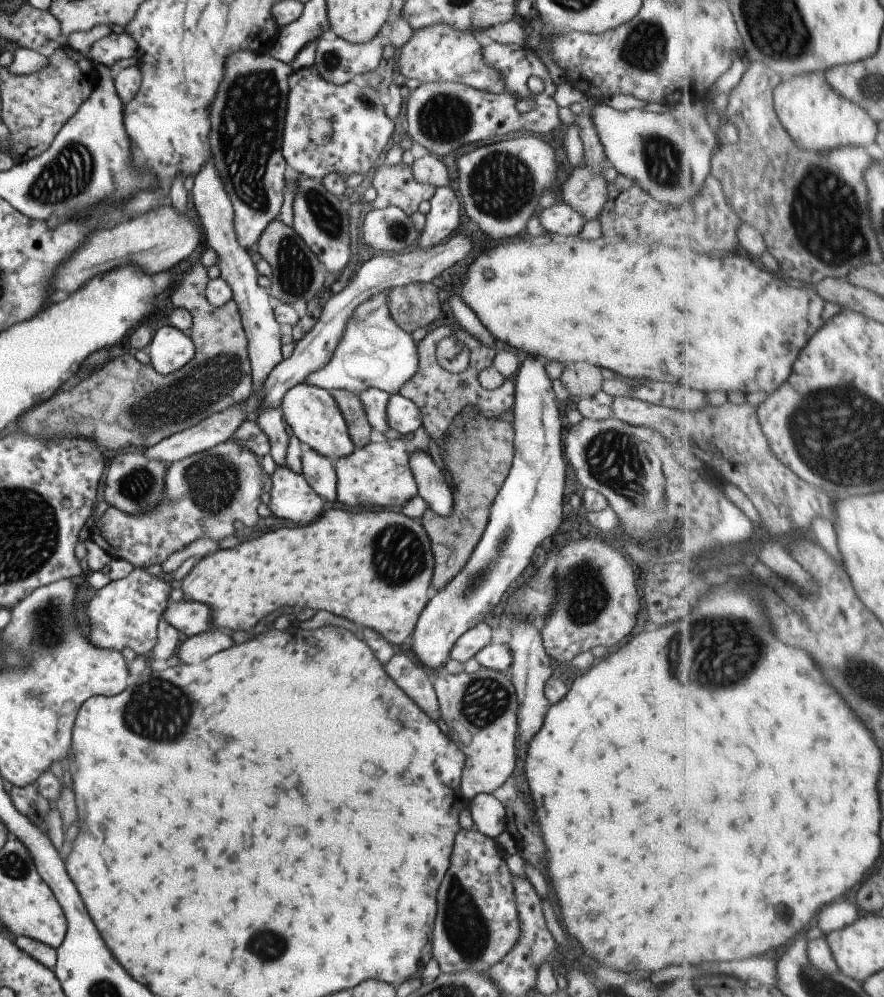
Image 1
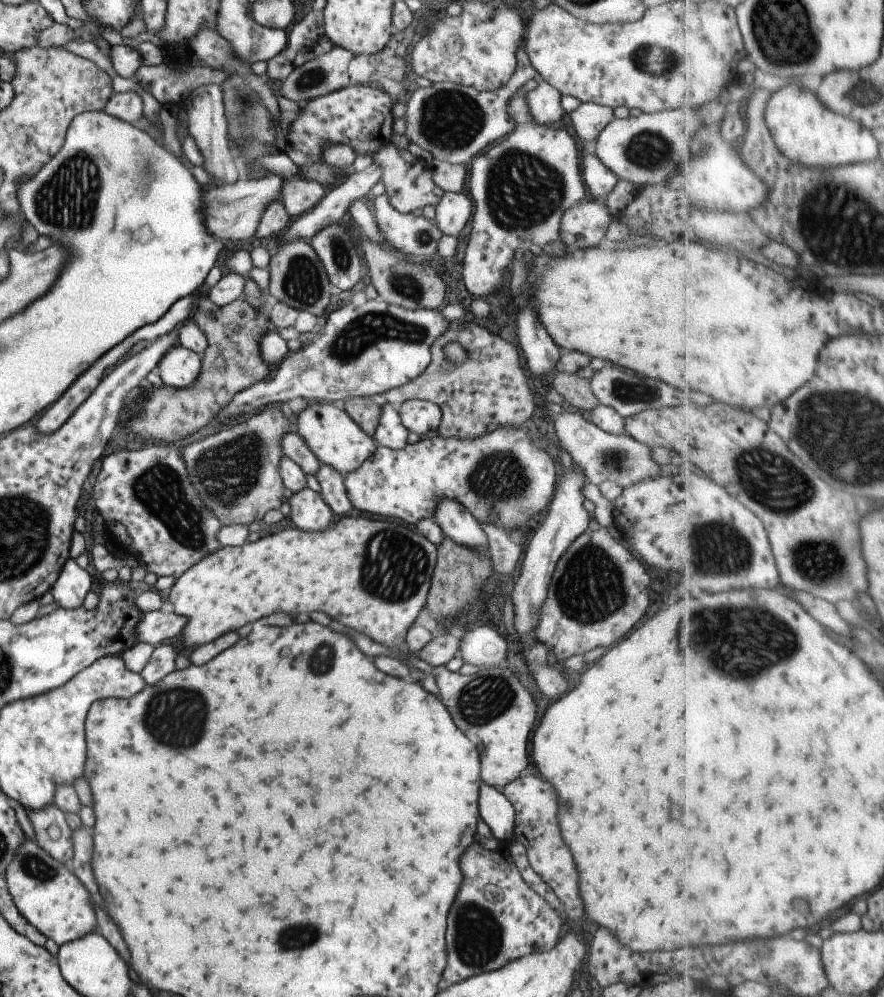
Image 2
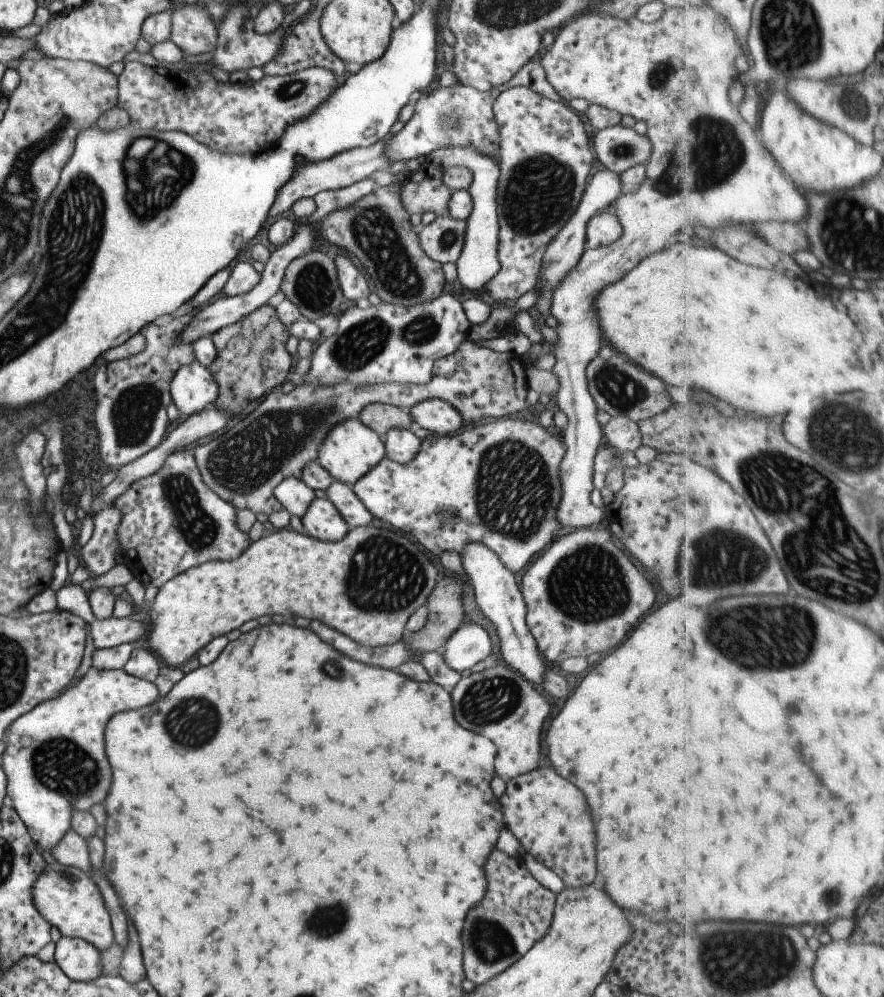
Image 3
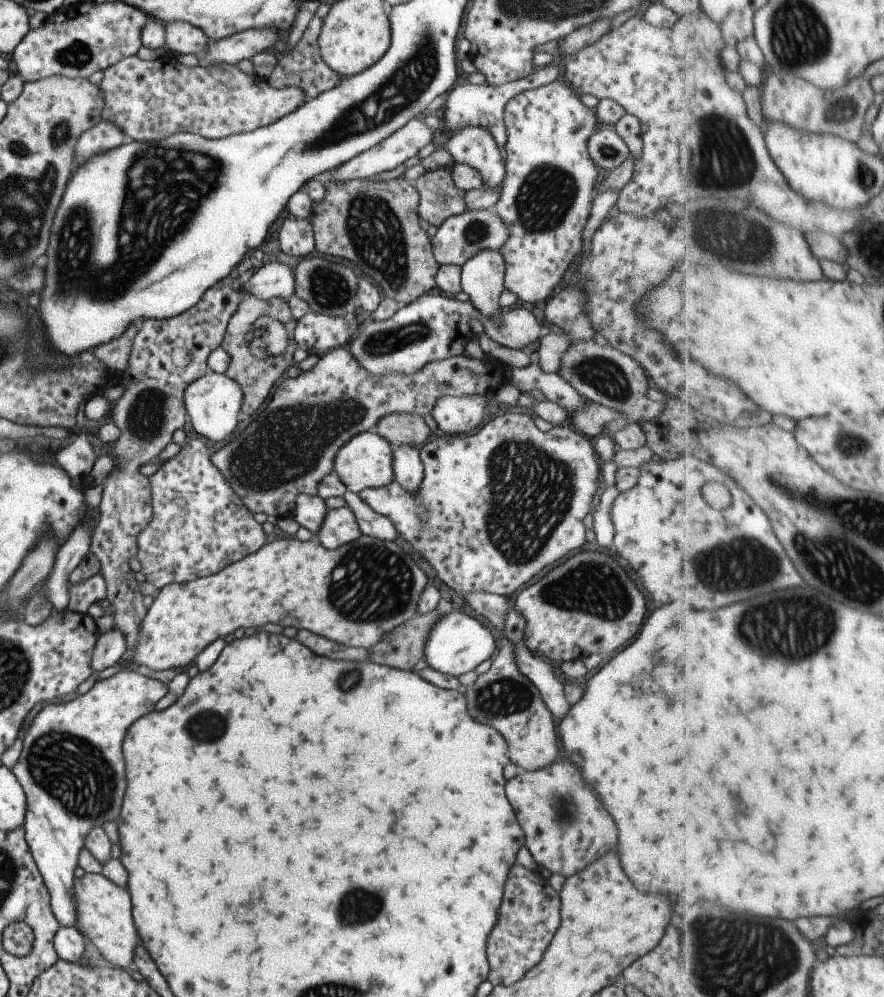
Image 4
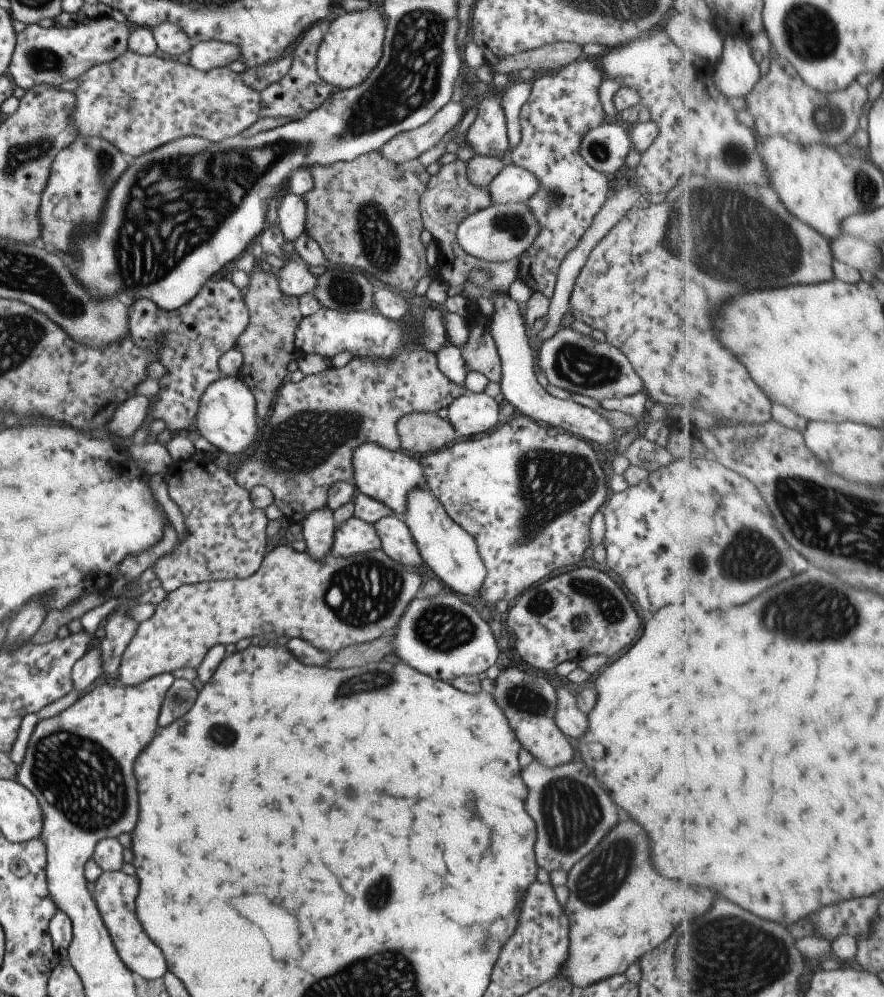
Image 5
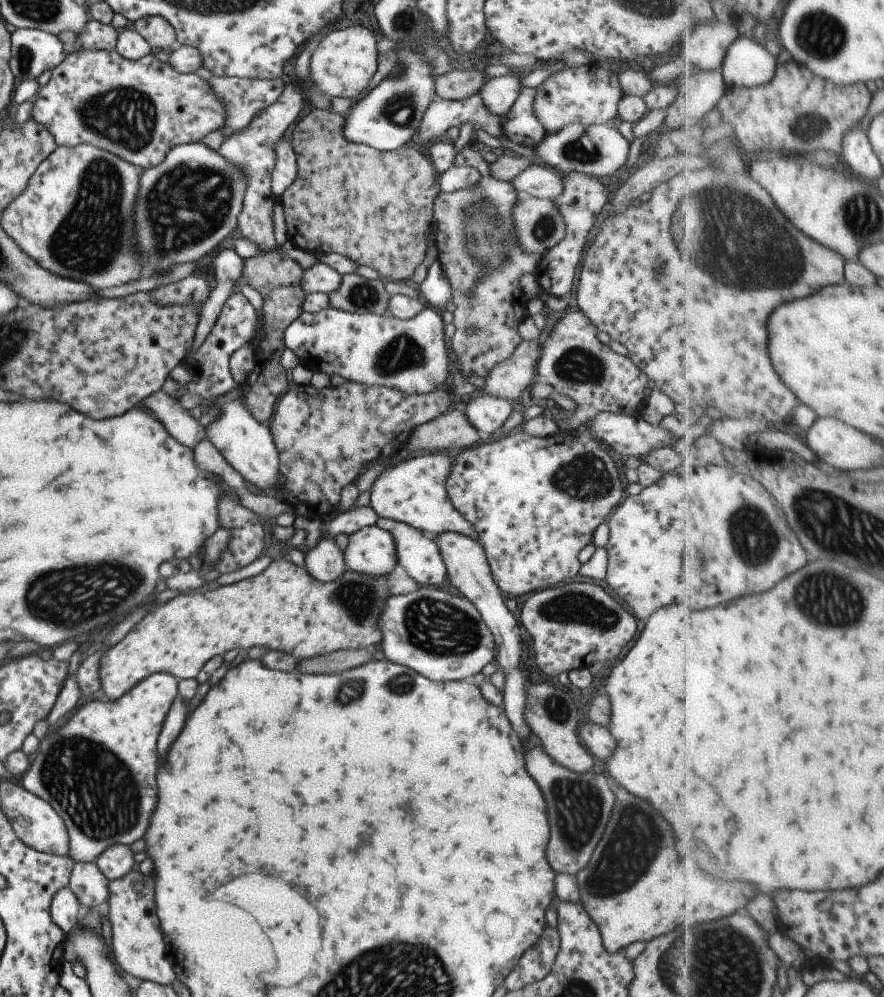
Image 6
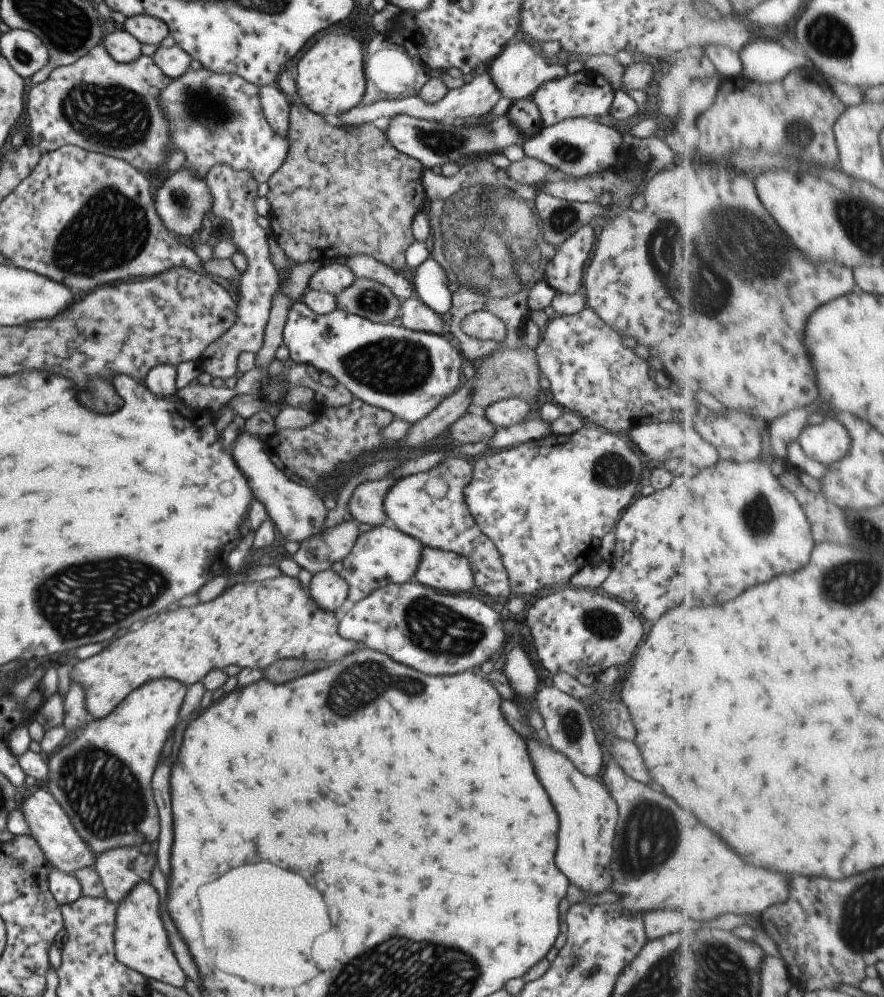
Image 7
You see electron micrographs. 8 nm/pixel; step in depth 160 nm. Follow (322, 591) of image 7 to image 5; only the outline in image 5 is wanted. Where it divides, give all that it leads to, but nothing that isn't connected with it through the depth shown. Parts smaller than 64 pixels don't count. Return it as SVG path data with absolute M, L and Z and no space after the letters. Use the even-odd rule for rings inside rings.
M329 507L312 510L300 522L300 538L304 540L305 552L310 554L310 557L322 559L325 553L330 552L333 531L336 527L331 513L332 510Z

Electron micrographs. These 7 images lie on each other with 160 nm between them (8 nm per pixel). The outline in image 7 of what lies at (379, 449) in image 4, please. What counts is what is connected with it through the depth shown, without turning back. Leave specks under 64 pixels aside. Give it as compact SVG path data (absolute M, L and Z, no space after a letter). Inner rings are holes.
M447 455L430 470L395 481L383 497L383 512L387 523L407 533L421 545L451 551L465 557L469 560L475 588L483 590L493 598L505 598L510 593L510 588L500 554L489 537L477 528L463 502L463 489L471 477L470 458Z

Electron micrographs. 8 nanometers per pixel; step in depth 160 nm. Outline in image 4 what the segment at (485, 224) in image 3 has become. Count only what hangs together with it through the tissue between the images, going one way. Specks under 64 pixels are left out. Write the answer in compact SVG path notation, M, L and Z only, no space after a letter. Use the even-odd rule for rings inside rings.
M465 127L453 132L442 147L455 163L472 166L480 175L482 186L499 189L504 179L504 162L492 135L479 127ZM481 249L474 256L468 258L460 266L460 290L461 296L468 300L474 309L484 314L488 322L488 318L498 315L499 294L504 289L504 260L498 250Z

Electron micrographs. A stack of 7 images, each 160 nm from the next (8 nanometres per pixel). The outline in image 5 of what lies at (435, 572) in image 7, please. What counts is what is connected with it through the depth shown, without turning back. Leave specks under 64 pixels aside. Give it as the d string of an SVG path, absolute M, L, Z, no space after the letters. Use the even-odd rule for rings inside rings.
M385 515L371 525L379 537L380 549L392 561L410 569L421 564L425 566L407 525L400 517Z

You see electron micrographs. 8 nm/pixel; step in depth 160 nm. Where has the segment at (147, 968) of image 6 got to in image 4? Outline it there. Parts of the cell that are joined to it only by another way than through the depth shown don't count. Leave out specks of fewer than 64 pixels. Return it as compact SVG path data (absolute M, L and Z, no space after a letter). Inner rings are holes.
M85 873L73 880L72 894L77 918L74 928L77 932L93 944L105 961L119 969L132 969L133 954L142 943L133 925L127 892L101 874Z

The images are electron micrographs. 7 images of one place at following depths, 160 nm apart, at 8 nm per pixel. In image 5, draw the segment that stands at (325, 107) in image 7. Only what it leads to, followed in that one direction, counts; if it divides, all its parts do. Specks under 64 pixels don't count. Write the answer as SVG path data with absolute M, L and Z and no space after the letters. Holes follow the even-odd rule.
M375 6L352 12L341 12L328 19L316 50L317 74L327 84L337 89L348 89L358 85L381 58L385 18Z

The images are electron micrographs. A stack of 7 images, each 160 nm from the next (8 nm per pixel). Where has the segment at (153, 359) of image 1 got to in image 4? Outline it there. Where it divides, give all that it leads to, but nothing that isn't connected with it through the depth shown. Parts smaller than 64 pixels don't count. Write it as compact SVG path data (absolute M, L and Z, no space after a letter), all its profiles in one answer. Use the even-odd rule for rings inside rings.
M207 369L203 376L184 388L182 399L191 428L197 434L205 436L207 440L217 441L225 440L233 432L237 424L237 412L240 411L242 403L242 390L233 379Z

